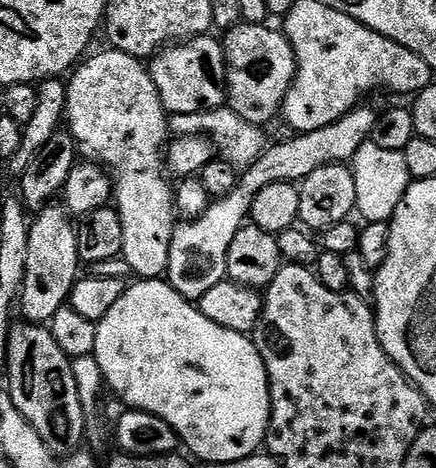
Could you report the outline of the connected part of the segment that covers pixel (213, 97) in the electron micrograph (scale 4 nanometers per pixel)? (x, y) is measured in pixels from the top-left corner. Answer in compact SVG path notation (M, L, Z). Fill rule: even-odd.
M213 35L191 37L188 41L174 43L152 58L147 68L166 113L191 115L226 108L229 65L225 62L224 44L218 38L216 41Z

